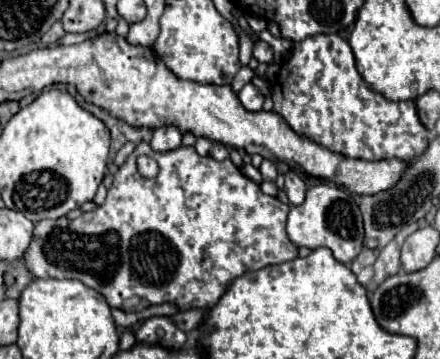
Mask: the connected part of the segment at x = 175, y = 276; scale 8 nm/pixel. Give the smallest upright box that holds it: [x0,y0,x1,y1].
[25,142,297,312]

